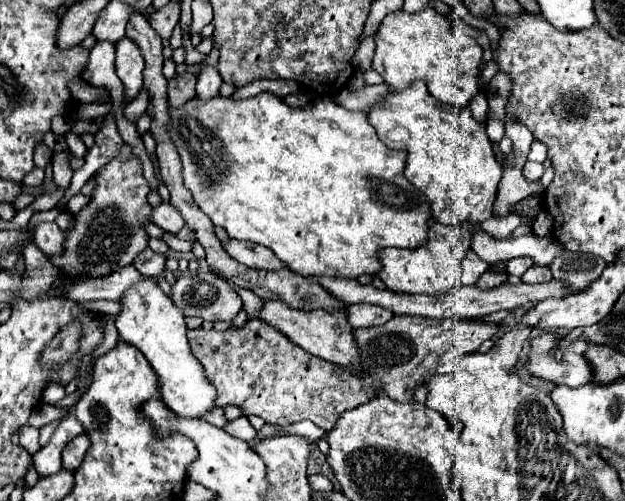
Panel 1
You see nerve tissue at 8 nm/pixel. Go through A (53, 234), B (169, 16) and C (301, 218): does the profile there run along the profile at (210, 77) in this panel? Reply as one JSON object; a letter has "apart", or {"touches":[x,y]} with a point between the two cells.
{"A":"apart","B":"apart","C":{"touches":[205,100]}}

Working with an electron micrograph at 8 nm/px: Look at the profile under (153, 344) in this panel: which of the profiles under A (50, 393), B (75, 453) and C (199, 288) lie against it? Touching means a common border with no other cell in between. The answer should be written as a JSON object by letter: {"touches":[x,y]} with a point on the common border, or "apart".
{"A":"apart","B":"apart","C":{"touches":[176,307]}}

